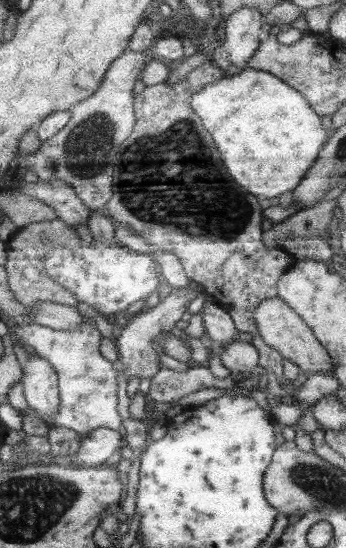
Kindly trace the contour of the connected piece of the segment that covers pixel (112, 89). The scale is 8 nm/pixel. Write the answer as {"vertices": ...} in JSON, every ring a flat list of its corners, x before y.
{"vertices":[[129,49,109,70,109,76,100,89,82,104,73,108,73,119,56,137,43,142,38,153,29,155,29,171,43,181,65,180,80,194,93,211,109,207,115,194,115,160,119,147,134,133,137,126,136,83,153,55]]}

